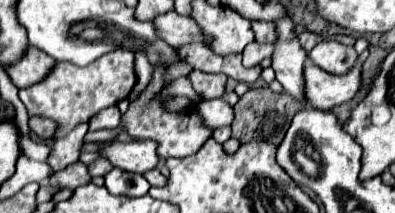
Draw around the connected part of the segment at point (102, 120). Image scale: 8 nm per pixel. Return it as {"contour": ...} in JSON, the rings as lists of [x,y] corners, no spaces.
{"contour":[[[108,108],[106,112],[100,112],[94,120],[90,120],[90,130],[104,130],[104,128],[112,130],[112,128],[118,128],[118,122],[120,122],[118,108]]]}

